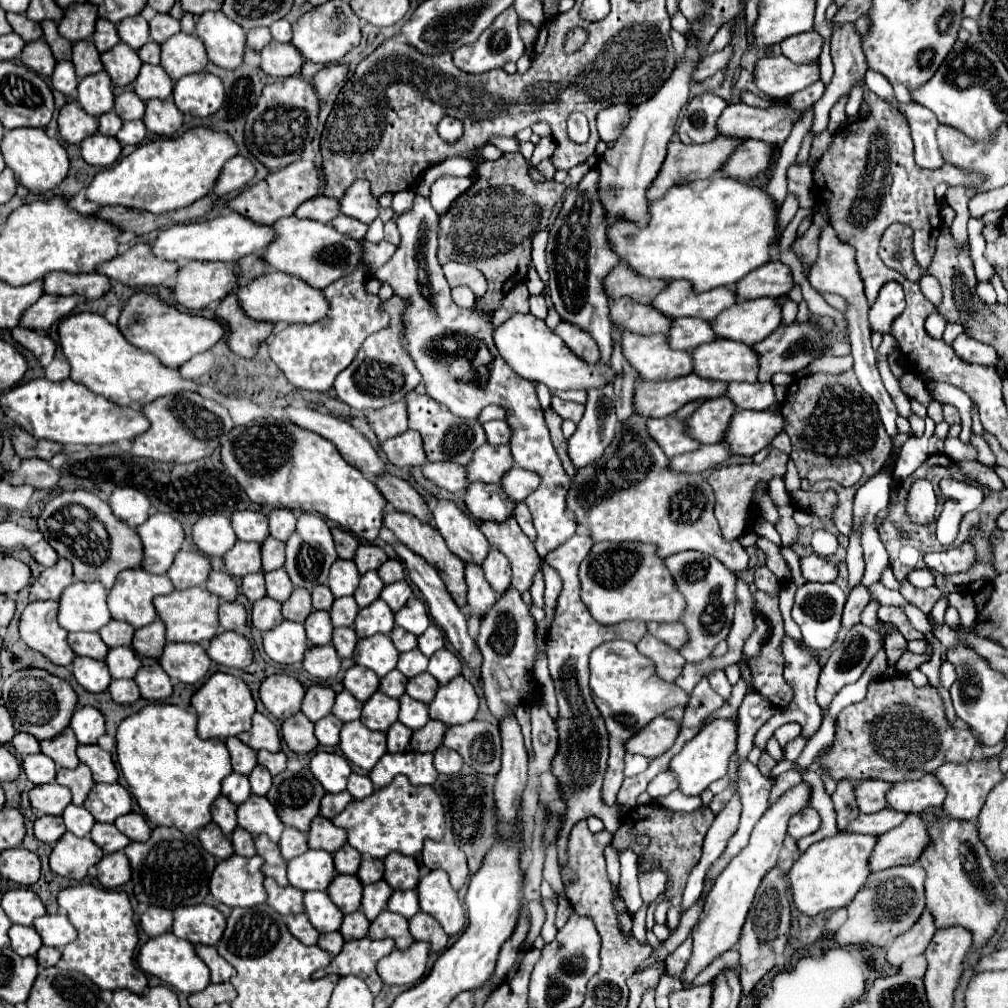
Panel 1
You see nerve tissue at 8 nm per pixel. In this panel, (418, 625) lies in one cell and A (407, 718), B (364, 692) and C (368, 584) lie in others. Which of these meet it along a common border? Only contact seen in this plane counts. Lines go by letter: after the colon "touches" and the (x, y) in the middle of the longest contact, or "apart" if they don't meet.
A: apart
B: apart
C: apart

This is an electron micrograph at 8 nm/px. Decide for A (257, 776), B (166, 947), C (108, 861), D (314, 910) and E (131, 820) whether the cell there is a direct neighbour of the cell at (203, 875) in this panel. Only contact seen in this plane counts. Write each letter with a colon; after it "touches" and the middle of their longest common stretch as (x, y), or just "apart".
A: apart
B: apart
C: touches (129, 864)
D: apart
E: touches (143, 841)

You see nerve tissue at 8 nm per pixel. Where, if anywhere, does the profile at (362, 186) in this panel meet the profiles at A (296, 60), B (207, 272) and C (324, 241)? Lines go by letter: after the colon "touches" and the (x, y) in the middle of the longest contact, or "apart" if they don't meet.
A: apart
B: apart
C: apart

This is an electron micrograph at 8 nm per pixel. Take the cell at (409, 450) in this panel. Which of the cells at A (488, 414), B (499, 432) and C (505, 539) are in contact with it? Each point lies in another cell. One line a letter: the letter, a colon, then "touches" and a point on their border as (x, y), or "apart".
A: apart
B: apart
C: apart

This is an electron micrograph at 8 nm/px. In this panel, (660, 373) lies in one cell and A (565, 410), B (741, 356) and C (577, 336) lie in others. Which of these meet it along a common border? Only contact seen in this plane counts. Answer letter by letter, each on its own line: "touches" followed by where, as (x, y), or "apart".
A: apart
B: touches (691, 361)
C: apart

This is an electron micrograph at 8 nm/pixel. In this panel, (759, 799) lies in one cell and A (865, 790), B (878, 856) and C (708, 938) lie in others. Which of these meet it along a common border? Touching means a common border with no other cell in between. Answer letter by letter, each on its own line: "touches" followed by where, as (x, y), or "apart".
A: apart
B: apart
C: touches (736, 855)

